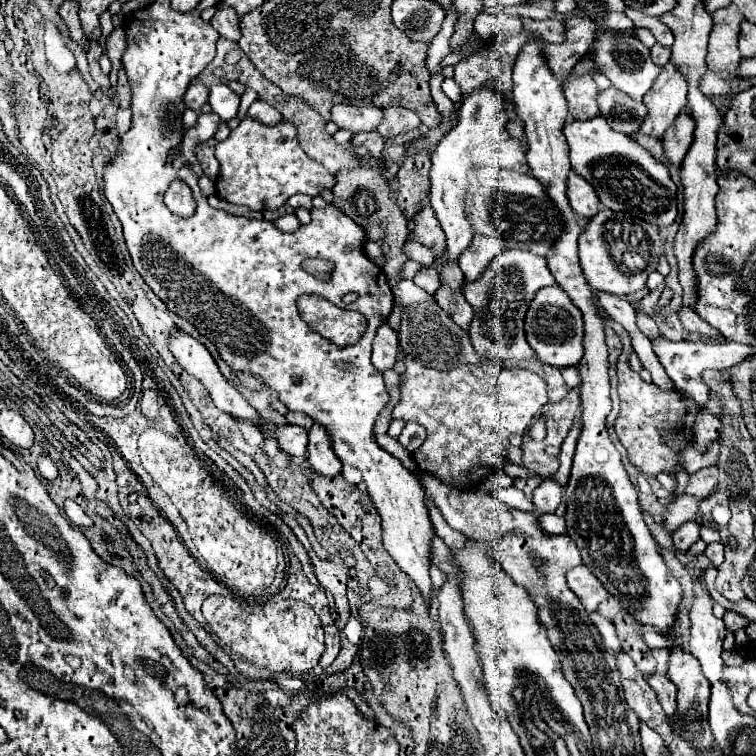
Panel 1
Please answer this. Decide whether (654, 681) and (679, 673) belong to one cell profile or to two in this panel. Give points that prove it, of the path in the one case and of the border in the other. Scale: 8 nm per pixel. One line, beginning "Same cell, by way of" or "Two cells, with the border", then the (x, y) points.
Two cells, with the border (667, 674), (669, 675), (669, 678), (671, 678), (673, 684), (675, 684), (678, 690), (677, 709), (674, 713), (674, 716), (669, 718)

